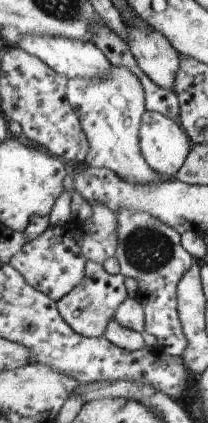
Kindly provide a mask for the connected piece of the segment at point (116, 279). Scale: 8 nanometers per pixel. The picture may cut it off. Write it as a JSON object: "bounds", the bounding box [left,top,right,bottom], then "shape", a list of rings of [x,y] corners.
{"bounds":[56,260,128,337],"shape":[[[87,260],[83,283],[56,302],[60,316],[75,333],[85,337],[103,337],[114,312],[128,298],[125,279],[120,273],[116,276],[108,274],[101,263]]]}

